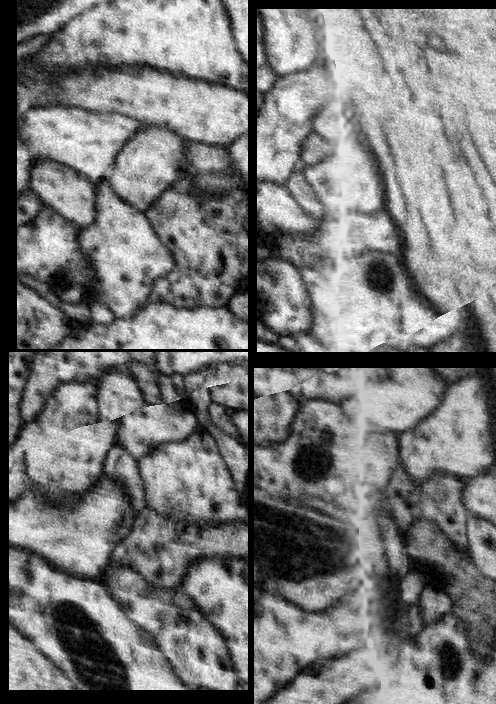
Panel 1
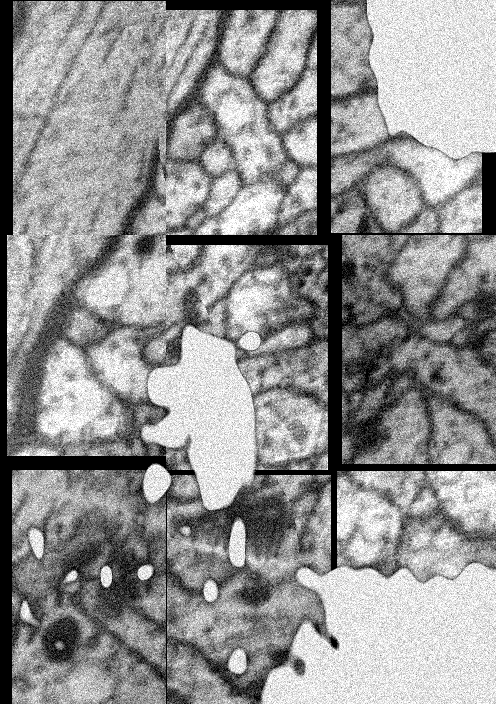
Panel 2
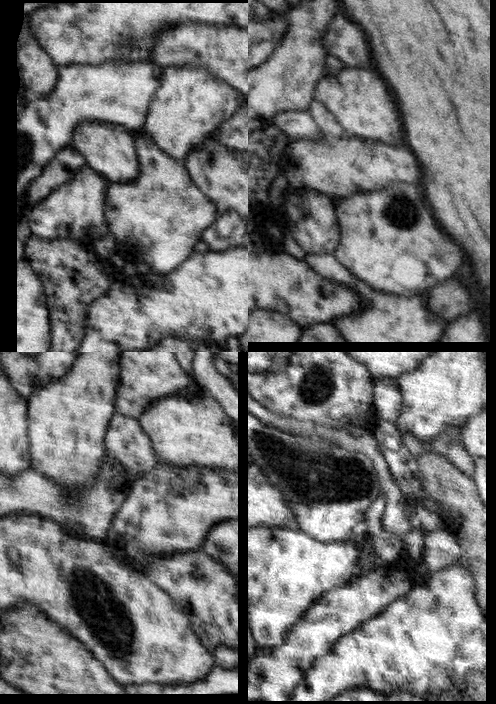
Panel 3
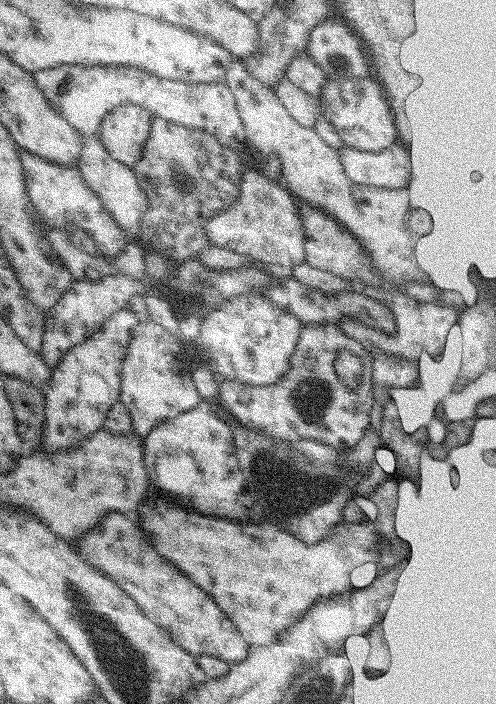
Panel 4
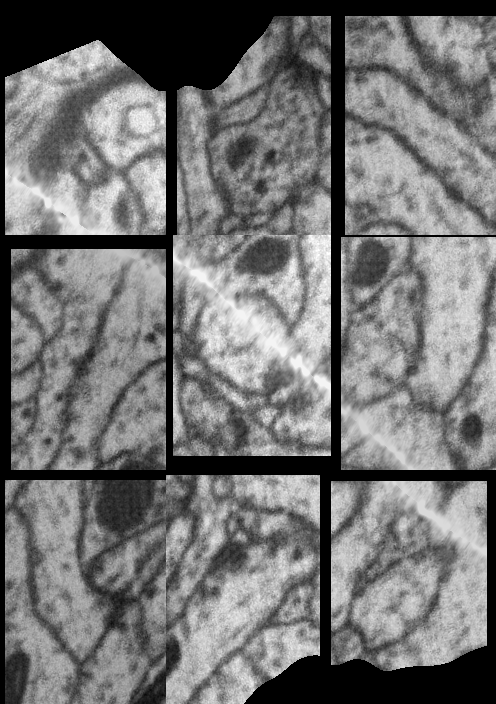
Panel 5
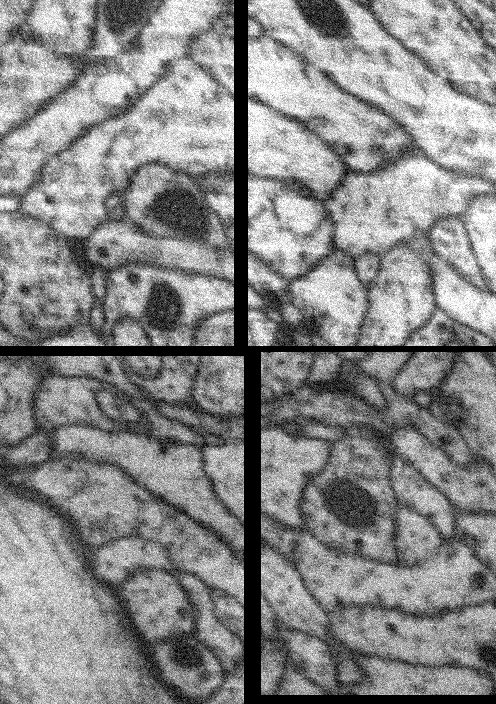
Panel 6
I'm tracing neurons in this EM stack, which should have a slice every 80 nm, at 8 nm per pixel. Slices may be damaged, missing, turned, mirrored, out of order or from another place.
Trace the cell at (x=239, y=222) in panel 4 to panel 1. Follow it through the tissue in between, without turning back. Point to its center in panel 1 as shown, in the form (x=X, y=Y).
(x=277, y=286)

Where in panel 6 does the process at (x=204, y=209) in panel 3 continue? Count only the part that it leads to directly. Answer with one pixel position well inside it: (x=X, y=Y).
(x=407, y=487)

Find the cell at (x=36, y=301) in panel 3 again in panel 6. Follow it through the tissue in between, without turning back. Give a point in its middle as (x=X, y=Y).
(x=472, y=307)

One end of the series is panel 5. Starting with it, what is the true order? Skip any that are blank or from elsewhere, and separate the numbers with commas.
5, 6, 4, 2, 1, 3

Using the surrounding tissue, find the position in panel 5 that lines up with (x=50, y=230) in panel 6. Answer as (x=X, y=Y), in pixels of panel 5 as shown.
(x=319, y=155)

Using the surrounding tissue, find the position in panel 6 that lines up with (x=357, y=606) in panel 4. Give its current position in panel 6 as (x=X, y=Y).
(x=91, y=109)

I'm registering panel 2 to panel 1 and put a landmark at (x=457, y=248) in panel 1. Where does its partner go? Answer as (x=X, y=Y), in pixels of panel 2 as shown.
(x=80, y=227)

